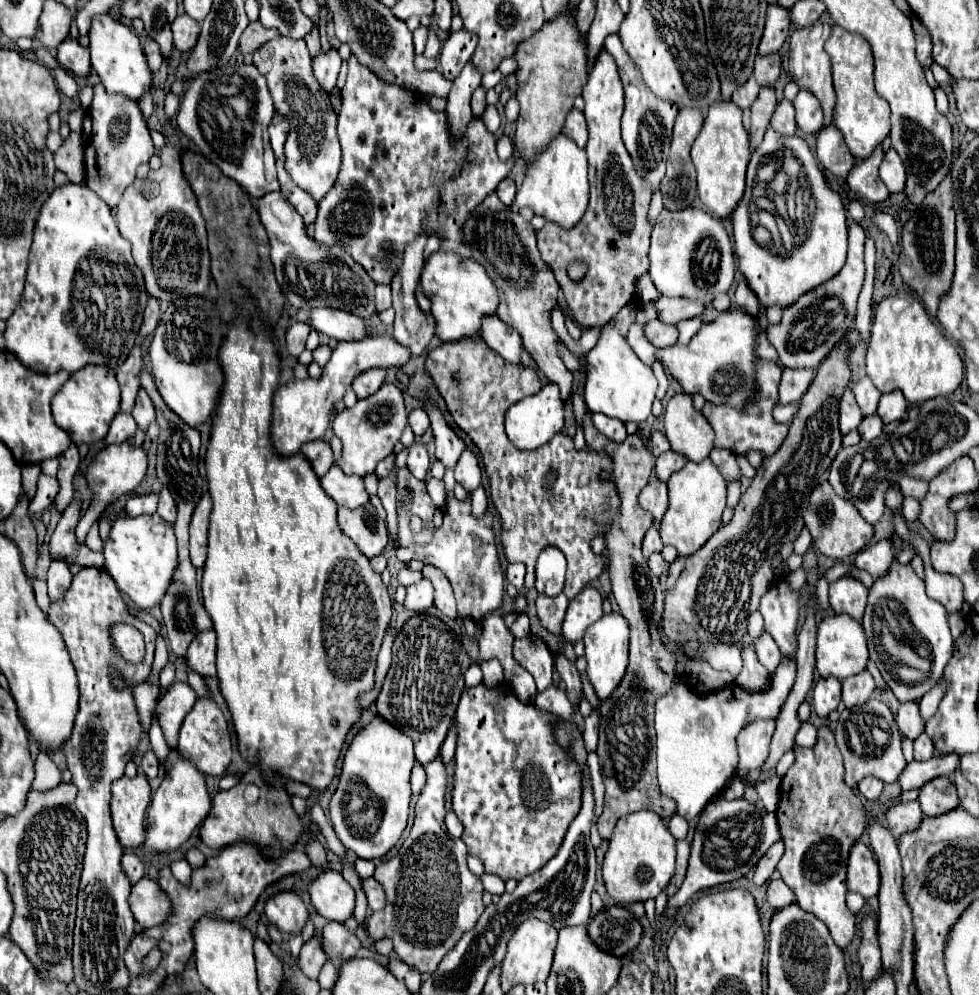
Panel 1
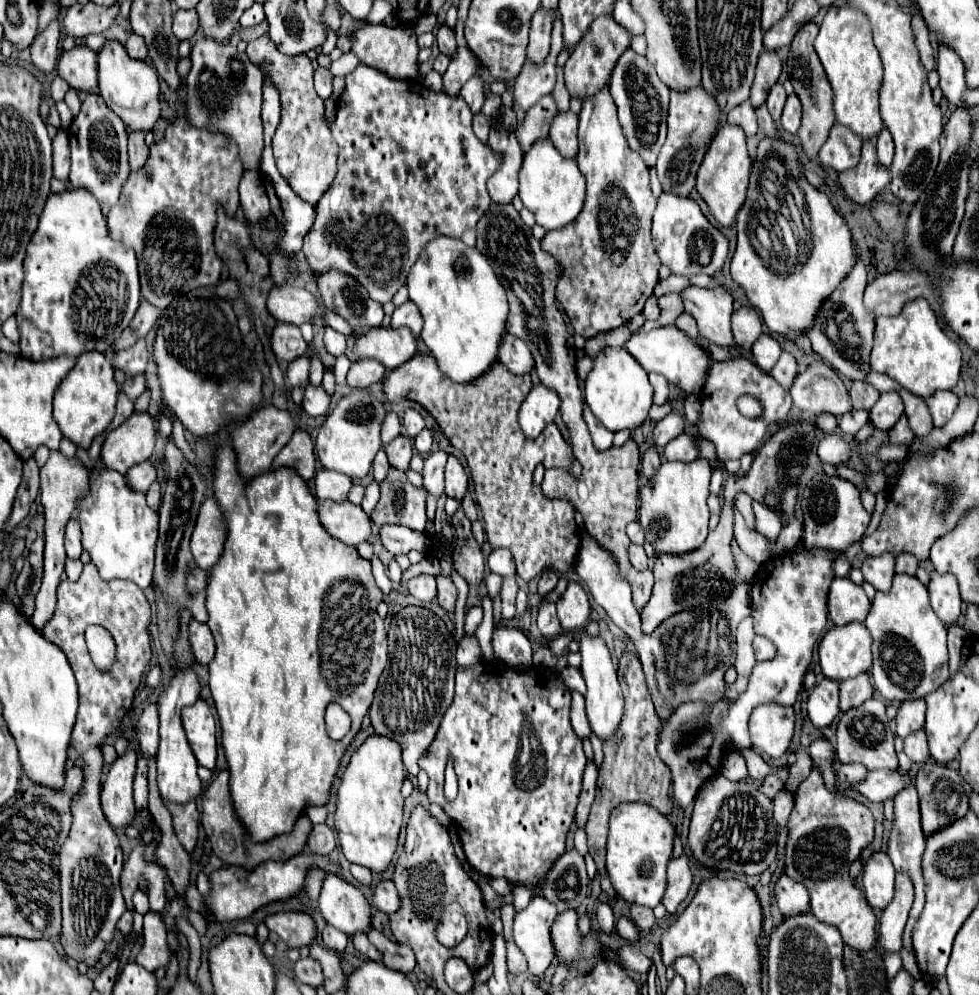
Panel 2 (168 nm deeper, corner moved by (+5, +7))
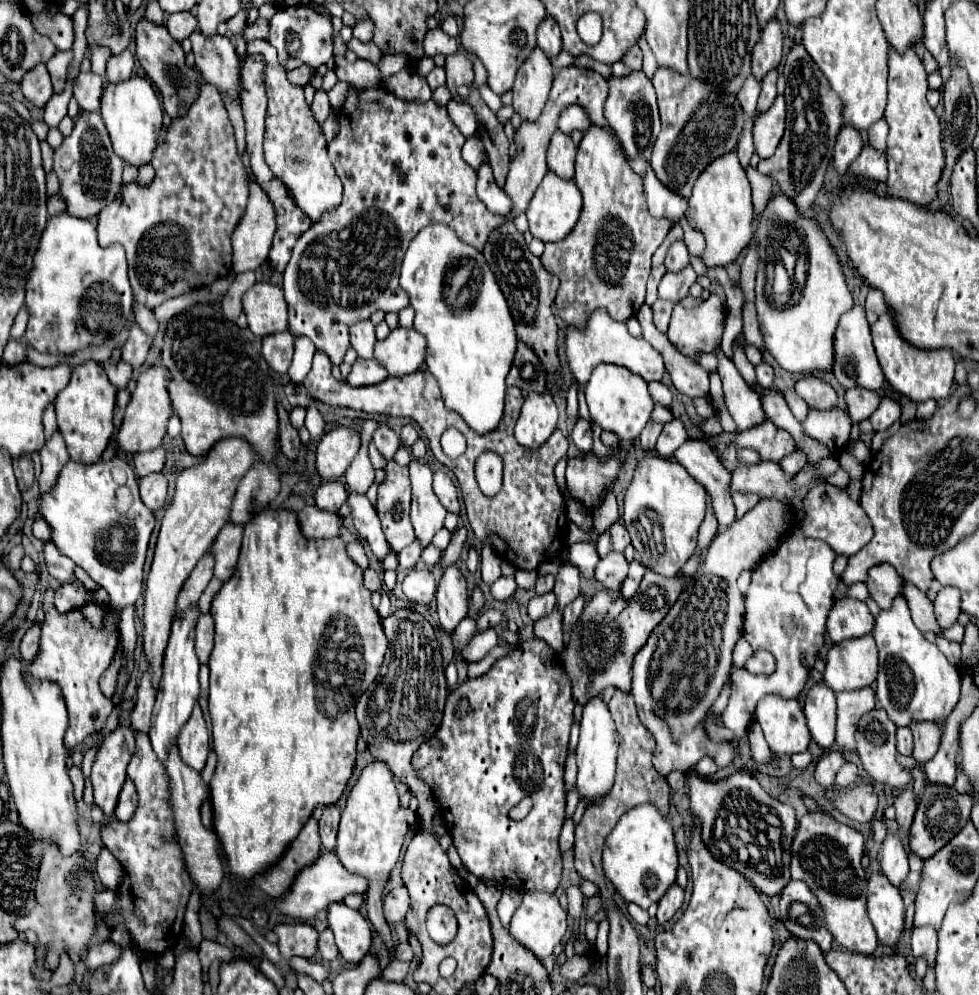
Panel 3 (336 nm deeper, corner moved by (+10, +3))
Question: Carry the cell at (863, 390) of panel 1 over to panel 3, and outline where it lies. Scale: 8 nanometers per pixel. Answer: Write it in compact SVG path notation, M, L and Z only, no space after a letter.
M862 387L846 389L846 405L852 423L860 423L868 419L878 409L878 403L880 397L876 393L870 393L870 389L862 389Z

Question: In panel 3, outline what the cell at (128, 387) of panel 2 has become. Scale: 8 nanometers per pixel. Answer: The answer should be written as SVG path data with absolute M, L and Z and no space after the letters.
M108 359L108 361L102 363L102 367L104 367L104 371L106 371L106 375L108 375L108 379L110 379L112 385L116 385L118 389L122 389L122 387L128 385L128 381L130 381L130 377L132 377L132 367L130 367L130 365L126 365L126 363L122 363L122 361L112 363L112 361Z

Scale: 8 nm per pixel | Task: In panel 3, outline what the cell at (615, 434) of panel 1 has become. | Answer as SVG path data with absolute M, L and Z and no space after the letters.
M578 419L574 429L572 429L572 441L582 453L592 451L592 425L586 419Z

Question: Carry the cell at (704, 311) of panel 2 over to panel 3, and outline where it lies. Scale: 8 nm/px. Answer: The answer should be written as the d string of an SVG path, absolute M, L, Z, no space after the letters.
M716 349L718 353L718 375L724 385L724 397L726 407L732 419L738 425L738 431L748 431L756 425L762 425L766 421L764 409L760 403L758 391L750 389L734 363L722 353L722 349Z

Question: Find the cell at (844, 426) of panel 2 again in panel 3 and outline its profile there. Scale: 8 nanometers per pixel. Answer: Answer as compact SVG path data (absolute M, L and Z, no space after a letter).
M838 407L830 411L810 409L806 419L802 421L804 435L826 445L832 455L838 455L840 451L844 451L850 437L850 429L852 429L850 415Z

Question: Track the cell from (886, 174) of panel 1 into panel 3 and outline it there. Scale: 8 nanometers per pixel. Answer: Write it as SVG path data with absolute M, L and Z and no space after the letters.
M884 119L876 121L876 123L868 129L868 143L870 143L874 149L886 151L886 137L888 137L888 125L886 125Z

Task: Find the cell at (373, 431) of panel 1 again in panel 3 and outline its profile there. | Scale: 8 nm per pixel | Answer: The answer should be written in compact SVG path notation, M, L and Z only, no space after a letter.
M334 427L326 431L316 451L316 469L324 481L334 481L344 475L360 449L358 433L348 427Z

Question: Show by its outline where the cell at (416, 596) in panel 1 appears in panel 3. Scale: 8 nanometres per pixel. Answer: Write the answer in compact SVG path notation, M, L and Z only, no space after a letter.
M412 569L402 581L404 595L418 605L428 605L436 593L436 579L430 569Z

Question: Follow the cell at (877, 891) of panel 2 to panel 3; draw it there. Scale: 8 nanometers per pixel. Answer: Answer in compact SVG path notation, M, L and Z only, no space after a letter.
M874 873L868 881L868 915L882 945L896 947L902 941L904 931L902 895L880 873Z

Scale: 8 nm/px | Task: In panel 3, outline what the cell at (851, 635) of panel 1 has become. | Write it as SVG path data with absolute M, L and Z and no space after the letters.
M872 635L850 639L828 651L824 683L840 691L858 691L870 687L878 675L878 647Z

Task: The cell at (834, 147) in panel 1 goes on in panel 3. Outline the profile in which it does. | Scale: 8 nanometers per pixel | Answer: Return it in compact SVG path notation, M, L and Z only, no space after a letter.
M848 125L840 131L838 141L836 141L836 149L834 149L834 167L840 175L846 173L846 169L850 167L854 157L858 157L862 147L864 147L864 143L862 143L858 129Z

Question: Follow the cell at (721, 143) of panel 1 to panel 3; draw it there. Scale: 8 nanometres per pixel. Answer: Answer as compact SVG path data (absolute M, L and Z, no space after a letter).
M728 153L726 157L720 157L698 177L694 191L688 199L688 211L686 211L688 223L698 229L706 239L706 249L700 255L702 263L706 267L726 267L734 263L740 253L748 247L752 241L752 195L750 195L750 183L746 179L744 169L738 163L736 153Z

